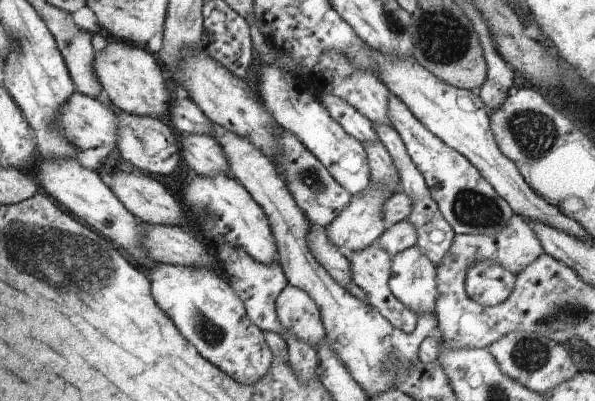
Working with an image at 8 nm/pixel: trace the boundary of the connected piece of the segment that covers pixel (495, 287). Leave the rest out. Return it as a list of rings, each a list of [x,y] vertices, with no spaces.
[[[492,261],[476,263],[465,276],[465,291],[478,304],[493,307],[510,296],[516,276]]]

